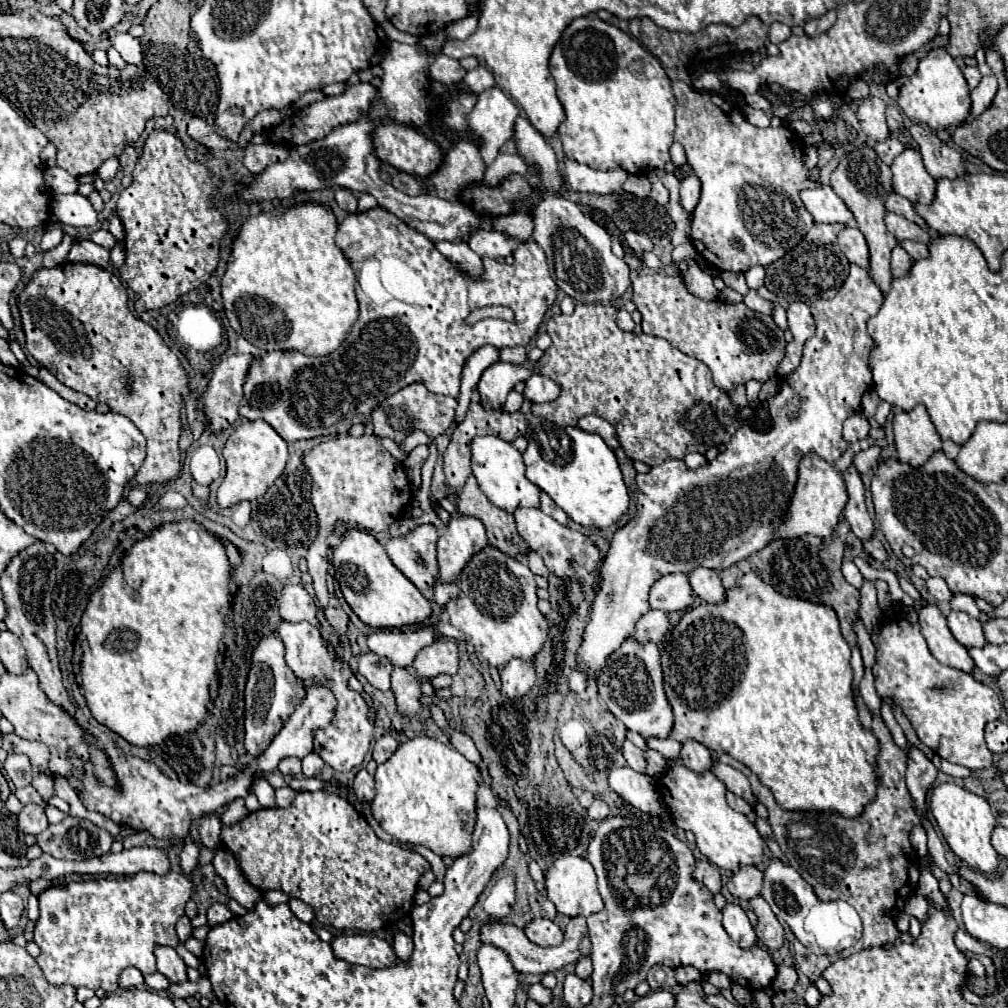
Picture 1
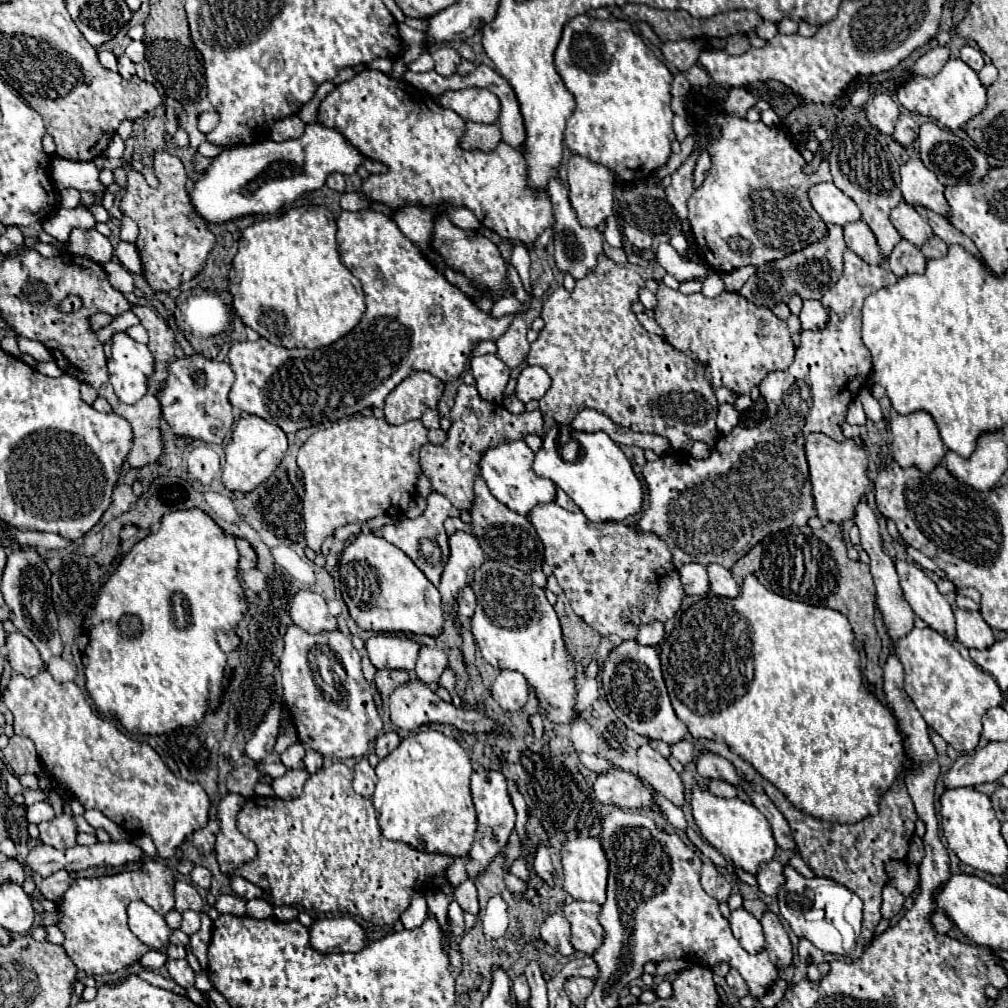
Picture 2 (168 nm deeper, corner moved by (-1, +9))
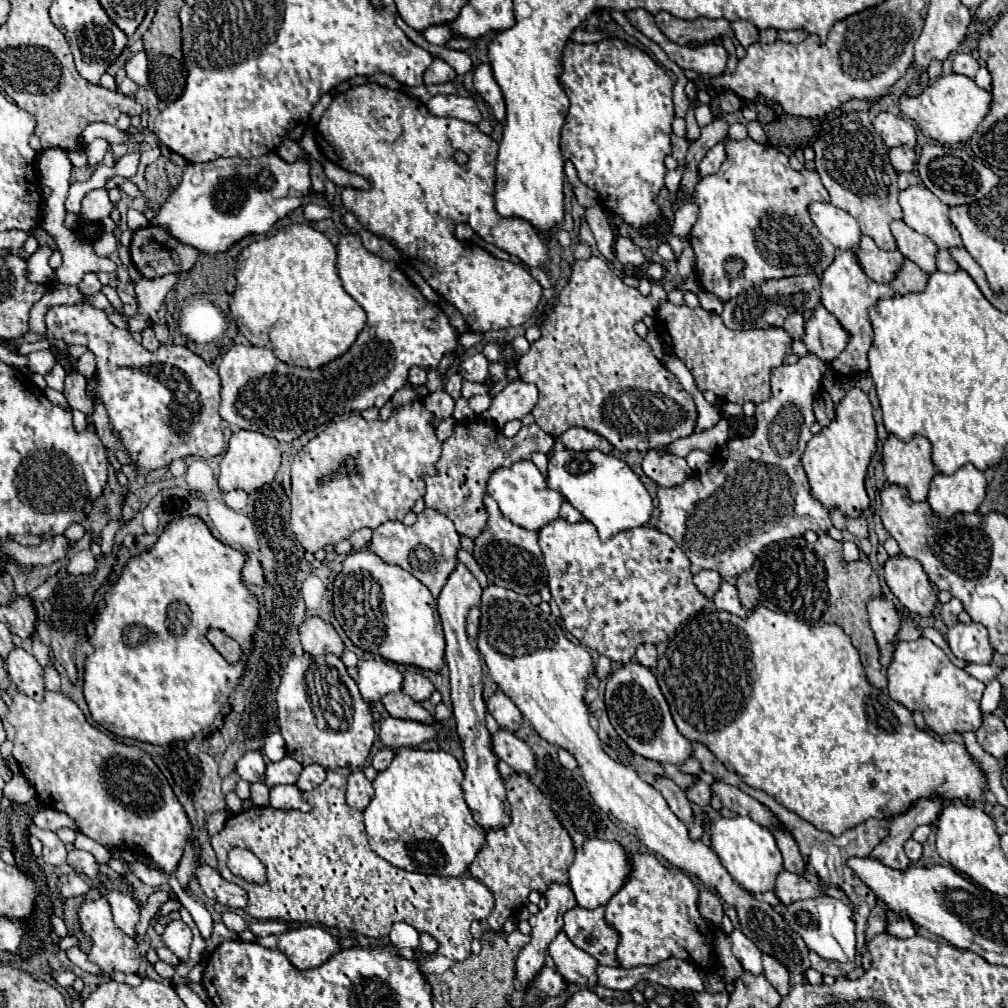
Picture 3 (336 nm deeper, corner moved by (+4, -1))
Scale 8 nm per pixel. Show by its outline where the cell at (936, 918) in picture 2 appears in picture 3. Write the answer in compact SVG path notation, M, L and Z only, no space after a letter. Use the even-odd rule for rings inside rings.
M900 918L898 922L894 922L894 924L890 924L888 928L886 928L886 932L888 934L896 934L898 938L908 938L908 936L914 936L914 934L918 934L918 926L910 920L910 918Z

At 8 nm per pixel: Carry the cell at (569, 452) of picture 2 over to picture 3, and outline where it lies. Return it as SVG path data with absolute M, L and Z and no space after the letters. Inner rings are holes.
M554 448L548 454L546 484L550 490L560 492L590 524L594 524L600 538L610 538L622 530L644 526L652 516L652 498L640 478L626 462L600 450L574 452Z

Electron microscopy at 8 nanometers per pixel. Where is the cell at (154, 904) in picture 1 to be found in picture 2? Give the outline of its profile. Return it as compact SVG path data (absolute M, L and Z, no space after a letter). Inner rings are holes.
M147 860L139 872L119 872L101 878L77 878L59 904L63 914L59 928L65 934L63 948L67 956L79 970L85 970L89 976L113 974L139 962L149 948L143 946L141 940L129 930L125 910L131 900L143 900L161 916L165 916L175 908L173 884L173 872L159 860Z

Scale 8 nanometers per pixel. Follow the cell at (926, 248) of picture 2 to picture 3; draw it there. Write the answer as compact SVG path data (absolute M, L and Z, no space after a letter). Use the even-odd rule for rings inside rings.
M938 250L938 254L936 254L936 268L940 272L956 272L958 270L958 266L952 260L952 256L948 254L948 250Z

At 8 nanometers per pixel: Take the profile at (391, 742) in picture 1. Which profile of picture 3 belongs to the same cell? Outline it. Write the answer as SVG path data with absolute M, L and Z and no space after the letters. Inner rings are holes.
M382 748L382 750L372 758L372 766L374 766L378 772L382 772L382 770L388 768L388 764L392 762L392 758L394 758L392 748Z

